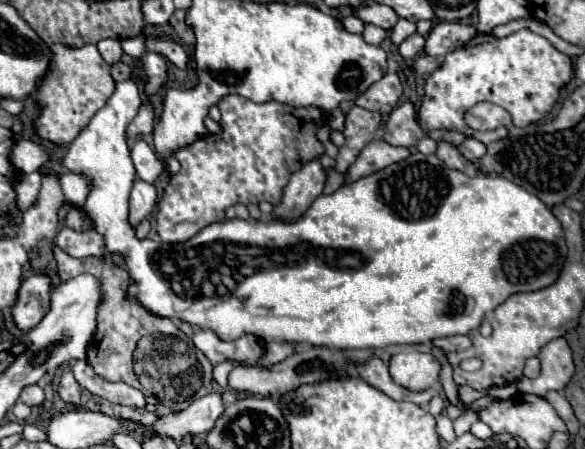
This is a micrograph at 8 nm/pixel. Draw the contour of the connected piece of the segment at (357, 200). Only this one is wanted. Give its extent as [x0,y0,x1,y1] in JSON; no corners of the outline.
[61,80,567,350]

